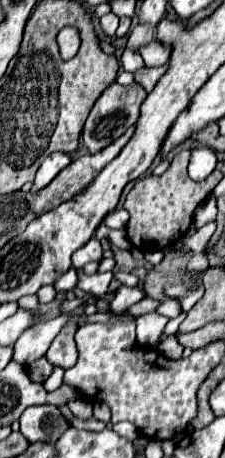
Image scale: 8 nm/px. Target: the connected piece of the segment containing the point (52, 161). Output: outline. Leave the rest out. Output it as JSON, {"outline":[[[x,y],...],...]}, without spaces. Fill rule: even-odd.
{"outline":[[[56,151],[56,153],[52,153],[52,155],[48,155],[44,161],[42,161],[42,165],[40,165],[40,169],[38,169],[38,173],[36,173],[36,179],[34,179],[34,187],[32,187],[32,191],[36,193],[36,191],[40,191],[42,187],[46,187],[68,163],[70,163],[72,159],[70,159],[70,155],[66,155],[66,153],[60,153],[60,151]]]}

